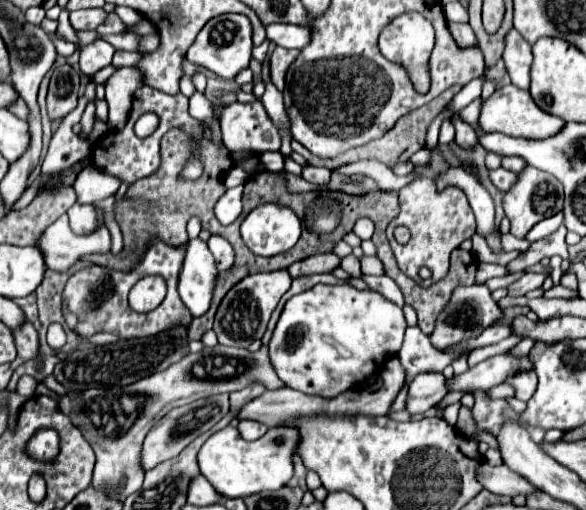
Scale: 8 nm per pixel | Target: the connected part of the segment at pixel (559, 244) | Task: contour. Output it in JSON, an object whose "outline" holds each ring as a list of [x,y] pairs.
{"outline":[[[562,225],[556,233],[552,233],[550,237],[546,239],[540,239],[536,243],[530,245],[528,251],[524,251],[520,257],[516,257],[514,261],[510,261],[506,265],[508,273],[514,275],[514,273],[522,273],[526,271],[528,267],[540,263],[540,259],[544,257],[552,257],[552,255],[560,255],[562,259],[568,259],[568,251],[566,251],[566,227]]]}

